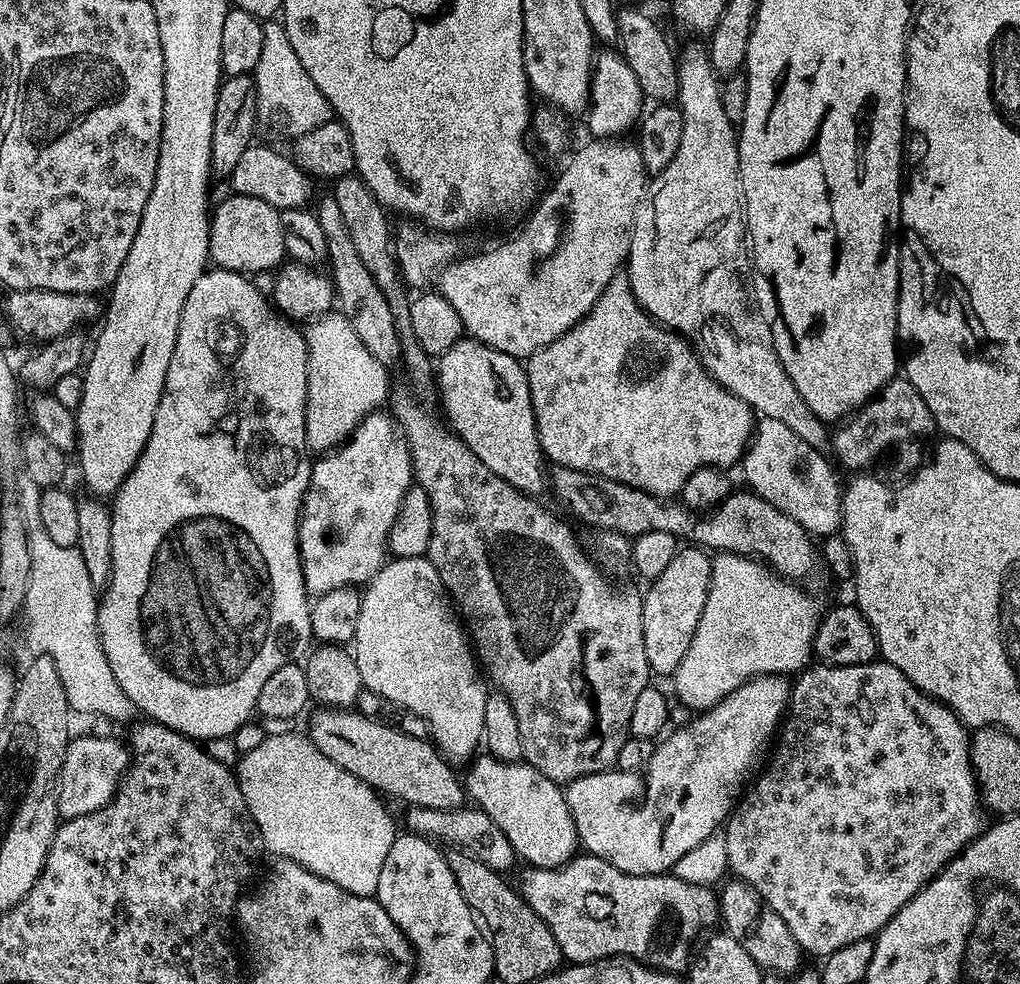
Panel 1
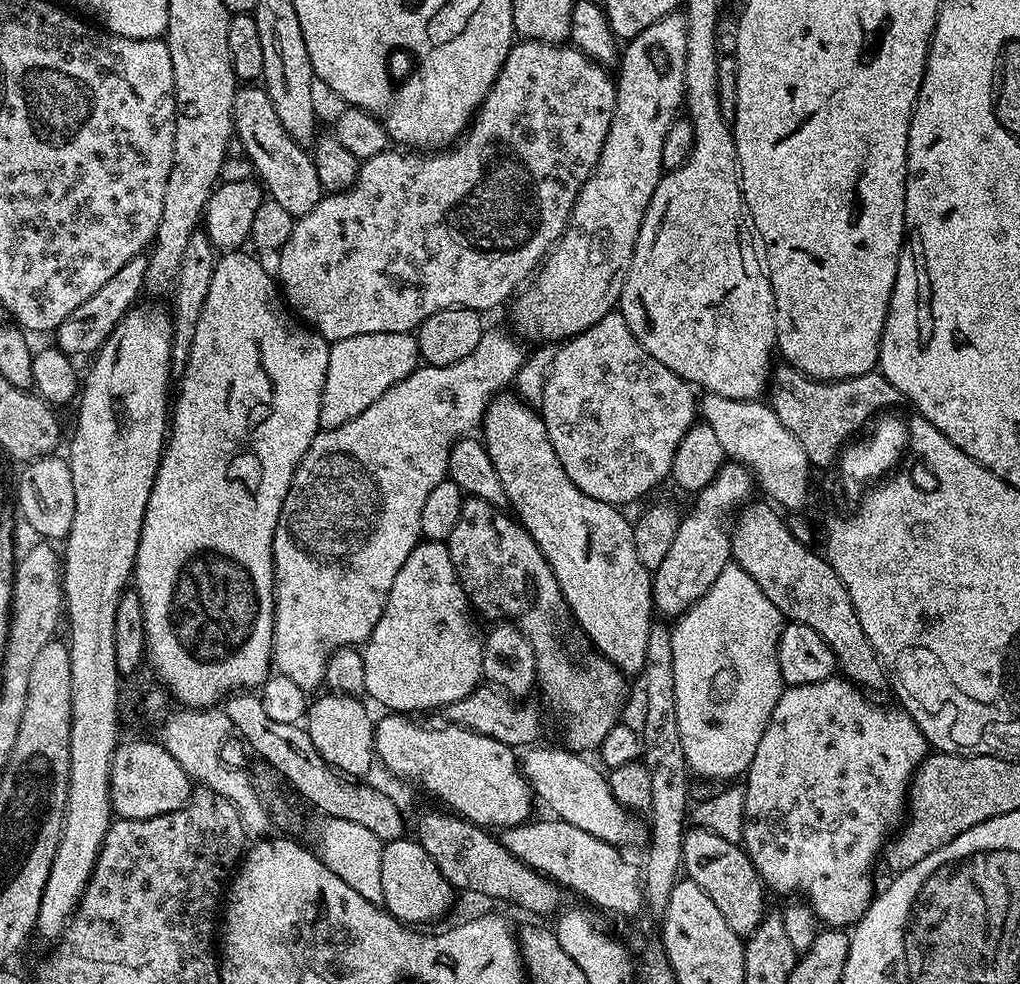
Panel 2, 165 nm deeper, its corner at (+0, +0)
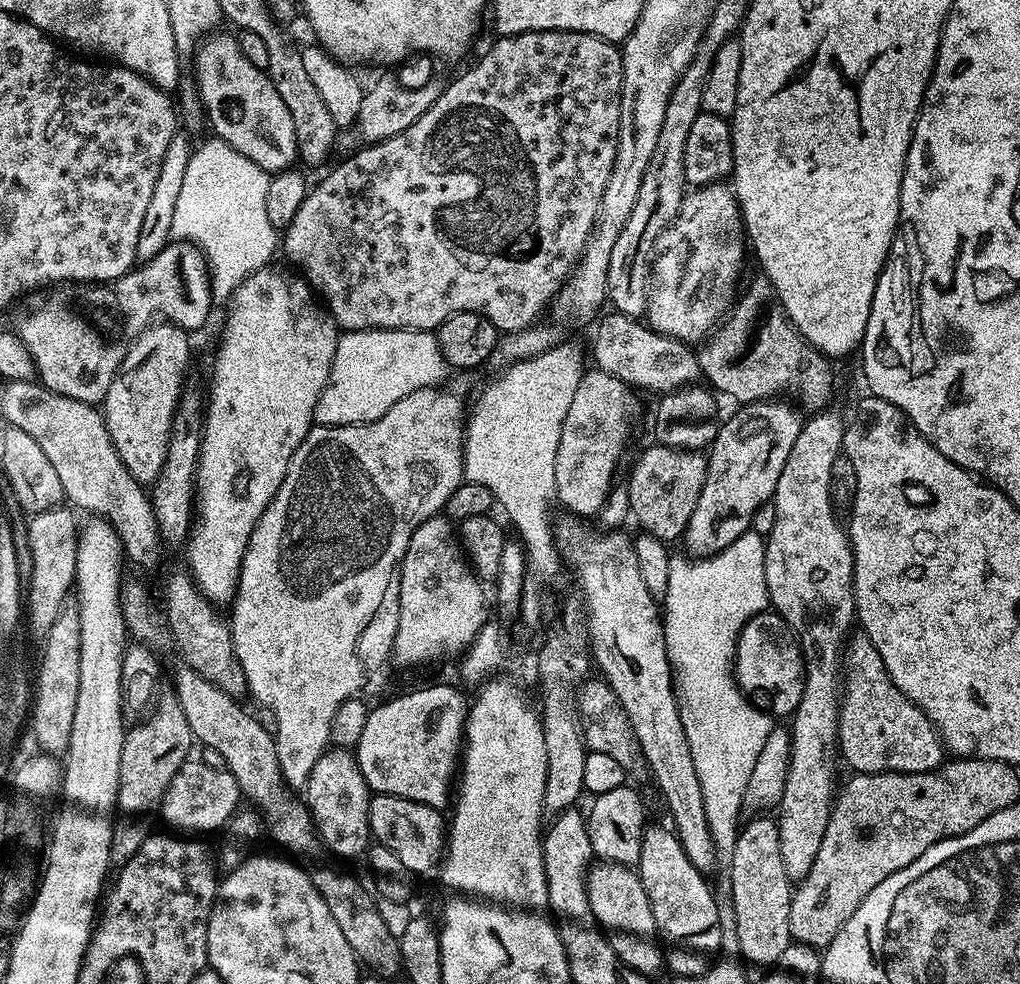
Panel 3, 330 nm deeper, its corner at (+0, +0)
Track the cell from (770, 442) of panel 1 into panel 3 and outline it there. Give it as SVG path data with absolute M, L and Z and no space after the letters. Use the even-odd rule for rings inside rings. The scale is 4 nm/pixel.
M612 310L609 316L601 315L595 321L596 333L592 336L592 356L596 359L595 367L601 372L617 376L622 383L633 389L649 388L655 394L670 392L681 386L692 386L701 379L700 357L689 345L682 340L675 340L672 336L661 336L653 332L645 323L631 316Z

